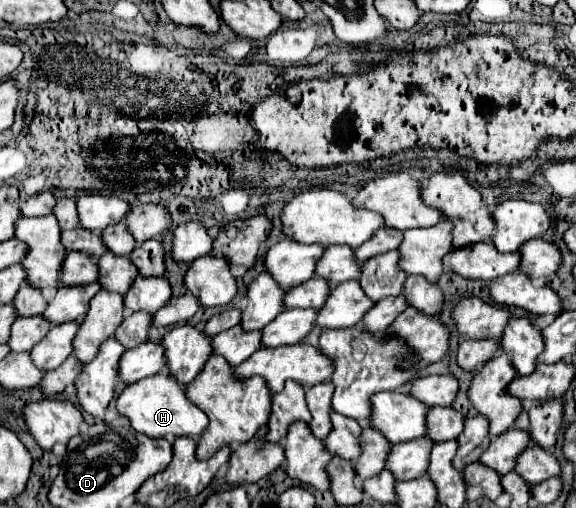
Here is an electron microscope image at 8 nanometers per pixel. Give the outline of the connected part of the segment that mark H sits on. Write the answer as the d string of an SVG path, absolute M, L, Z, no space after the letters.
M161 372L149 378L143 378L135 384L129 384L115 402L115 408L121 416L129 418L131 428L139 434L147 434L149 438L177 438L191 436L197 438L209 424L207 414L191 404L183 392L183 386L175 382L169 374Z

